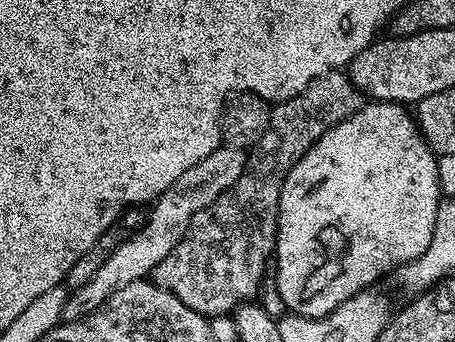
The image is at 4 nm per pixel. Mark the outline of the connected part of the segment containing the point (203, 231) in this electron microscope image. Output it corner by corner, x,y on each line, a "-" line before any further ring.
329,70
327,74
324,74
320,78
315,78
313,82
309,84
298,96
294,96
290,100
285,102
277,102
271,107
268,116
268,127
266,132
254,145
251,147
250,153
246,158
246,165
242,176
232,185
231,190
224,194
218,200
214,200
214,204
210,204
204,209
201,214
197,214
196,219
191,224
191,227
187,234
185,234
184,239
180,241
174,248
174,252
170,252
170,256
166,256
166,260
162,260
158,263
155,270
152,271
150,278
151,281
155,282
156,285
163,288
163,290
169,290
174,296
178,296
178,300
182,300
182,304
186,304
186,308
194,308
194,312
203,314
205,318
209,320
217,320
223,314
231,315
235,311
236,307
243,306
245,304
251,303
252,298
260,290
260,285
264,282
264,269
269,269
270,259
273,257
276,248
276,221
278,220
278,204
280,203
280,197
282,196
282,184
286,180
286,176
290,172
290,168
294,168
294,164
298,164
298,160
302,160
302,156
313,144
318,141
326,131
328,127
337,126
342,120
346,120
354,112
358,112
366,104
366,99
363,94
361,94
360,89
357,88
348,79
347,73
341,72
340,70

